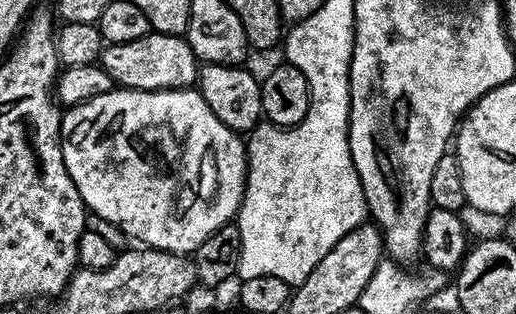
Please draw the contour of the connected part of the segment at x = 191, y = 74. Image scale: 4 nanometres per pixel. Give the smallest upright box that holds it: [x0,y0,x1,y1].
[99,31,199,92]

